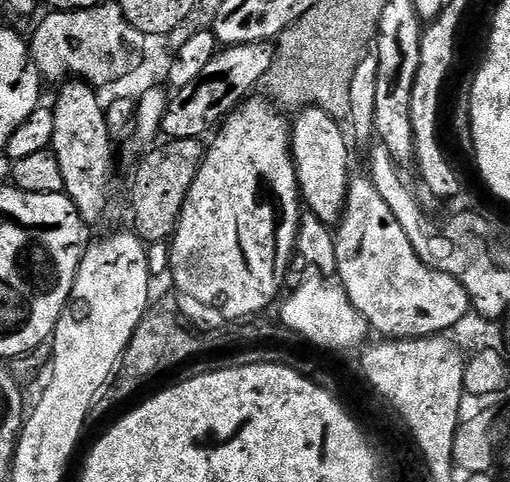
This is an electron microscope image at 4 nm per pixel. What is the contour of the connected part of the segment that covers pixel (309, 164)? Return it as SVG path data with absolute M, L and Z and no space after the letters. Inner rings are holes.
M309 106L297 116L300 117L296 121L293 119L290 124L292 130L292 161L296 167L296 181L300 187L300 198L303 207L311 215L318 217L323 224L339 225L340 217L344 214L344 203L348 200L348 186L350 183L350 175L348 176L349 137L346 132L346 137L344 137L344 132L340 129L343 128L341 121L335 120L330 114L326 114L326 110Z

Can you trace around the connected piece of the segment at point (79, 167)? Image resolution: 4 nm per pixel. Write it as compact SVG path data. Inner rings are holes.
M79 78L69 79L59 85L60 93L56 96L56 104L52 108L54 114L54 138L50 151L58 158L58 166L62 166L62 182L64 192L84 219L85 225L96 224L108 212L108 203L112 200L112 148L114 141L110 138L110 130L104 117L105 105L100 104L100 96L95 87L85 84Z

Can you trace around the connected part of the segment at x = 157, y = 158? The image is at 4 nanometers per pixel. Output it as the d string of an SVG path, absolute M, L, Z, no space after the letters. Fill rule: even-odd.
M178 138L165 139L164 144L157 143L140 160L136 173L132 176L132 220L136 223L135 235L144 241L145 245L162 244L171 241L176 235L176 227L182 214L182 206L186 206L186 194L190 194L190 186L194 186L194 178L204 161L205 145L200 140Z

